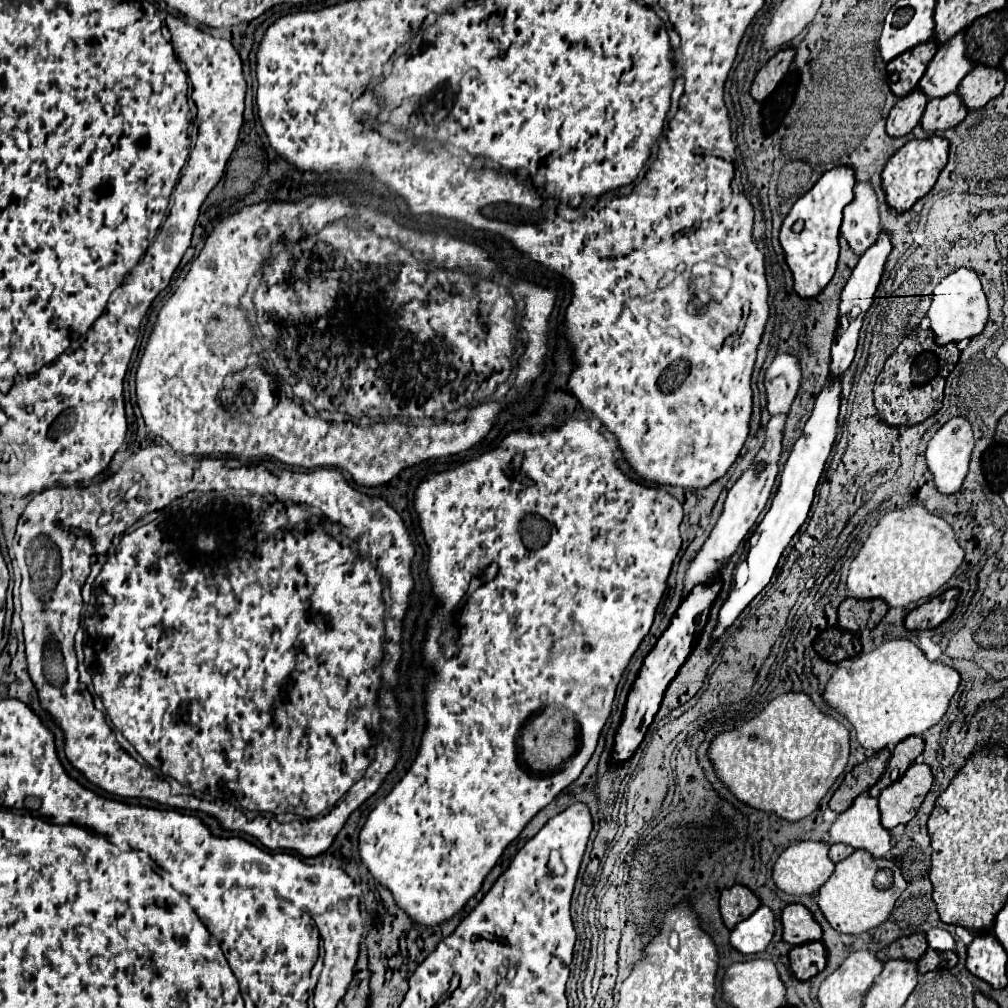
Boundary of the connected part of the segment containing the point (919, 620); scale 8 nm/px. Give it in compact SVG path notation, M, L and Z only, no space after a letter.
M958 589L942 591L940 595L932 597L924 605L920 605L908 613L906 629L934 629L934 627L938 627L942 621L946 621L952 615L952 611L956 607L956 599L958 599Z

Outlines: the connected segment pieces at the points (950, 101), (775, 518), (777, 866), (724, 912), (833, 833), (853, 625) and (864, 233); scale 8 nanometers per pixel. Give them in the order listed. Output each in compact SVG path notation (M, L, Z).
M952 93L950 97L942 97L942 101L928 101L920 125L924 131L928 131L932 135L936 131L956 127L958 123L964 121L966 115L968 115L968 111L962 105L960 97L956 93Z
M828 379L826 385L824 385L824 391L816 399L812 417L808 419L802 437L794 443L794 447L790 451L790 457L786 461L786 469L782 471L780 485L778 485L778 491L776 491L776 495L772 499L772 505L768 509L768 513L764 515L764 519L758 523L758 527L754 529L752 537L744 545L742 559L748 563L750 577L748 577L744 587L730 591L730 595L722 603L722 607L718 611L718 623L716 623L716 627L714 627L714 631L710 635L710 645L714 645L726 633L726 629L746 609L746 605L768 585L768 581L772 579L772 575L776 571L776 565L778 565L778 559L780 559L782 551L786 549L790 539L798 533L802 523L806 521L810 505L812 505L812 499L814 499L814 489L818 485L818 479L820 479L820 475L824 471L824 463L826 463L826 459L828 459L828 455L832 451L834 439L836 439L836 431L838 431L836 417L838 417L838 407L840 407L840 395L842 395L840 379L838 381L830 381Z
M800 841L790 845L778 857L772 869L772 879L784 893L816 895L832 871L834 863L828 859L826 843Z
M734 885L724 889L720 895L720 915L728 929L732 929L738 921L744 921L760 907L758 897L744 885Z
M868 793L860 795L854 799L854 803L838 815L834 825L830 827L830 839L828 845L832 843L846 843L854 849L866 849L872 853L872 857L884 857L884 853L890 851L890 833L880 825L880 813L878 813L878 801L870 797Z
M912 505L888 513L870 533L860 553L852 559L846 587L850 599L844 599L838 607L838 625L848 631L858 631L862 623L872 629L890 607L904 607L918 599L932 597L958 569L964 559L964 551L956 543L952 527L928 513L922 505Z
M858 183L854 187L854 199L844 207L840 233L856 255L862 255L876 243L880 235L880 219L876 193L870 189L870 185Z

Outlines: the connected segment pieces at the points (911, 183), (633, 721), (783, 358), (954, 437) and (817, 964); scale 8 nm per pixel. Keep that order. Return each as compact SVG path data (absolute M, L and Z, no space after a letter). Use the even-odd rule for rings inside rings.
M932 135L924 141L918 141L918 139L908 141L902 149L894 153L894 157L890 157L890 163L886 163L886 167L882 169L882 189L886 193L886 205L896 213L908 211L918 199L922 199L934 187L946 161L948 161L946 139Z
M718 577L718 579L714 579L714 585L710 589L706 589L706 591L696 589L694 593L690 593L690 597L686 597L686 601L682 601L682 605L678 607L678 611L672 617L668 629L662 633L662 637L656 641L654 649L644 659L642 669L640 669L640 673L638 673L638 677L636 677L636 681L634 681L630 693L628 693L624 713L622 713L622 723L620 723L618 731L616 731L616 741L614 741L612 759L610 759L612 765L620 765L620 763L628 761L634 755L634 751L638 749L638 745L642 743L644 733L646 733L648 725L652 723L652 719L654 719L654 715L656 715L656 711L660 707L660 701L664 697L664 691L666 691L668 683L676 677L678 669L688 659L696 635L704 629L704 625L708 621L708 611L710 611L714 599L716 599L716 593L720 591L720 587L722 587L722 583L720 583L720 577ZM692 607L696 607L698 611L692 613L690 611Z
M788 353L776 355L764 375L766 409L770 415L788 413L794 401L794 393L798 393L798 381L800 381L798 359L790 357Z
M956 417L950 419L948 423L944 423L934 437L930 439L928 447L926 447L926 467L932 473L932 481L938 489L938 493L942 495L952 495L960 489L966 473L968 473L968 463L970 463L970 453L974 449L974 435L972 435L972 427L964 417Z
M820 941L796 945L788 953L790 959L790 971L798 981L808 981L816 973L820 973L826 965L826 951Z

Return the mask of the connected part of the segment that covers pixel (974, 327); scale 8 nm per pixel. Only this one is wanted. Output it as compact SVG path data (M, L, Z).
M966 267L946 275L932 293L932 305L926 317L930 319L930 329L934 333L936 345L958 343L962 339L972 339L980 335L988 321L988 303L986 303L986 295L982 291L978 275Z

